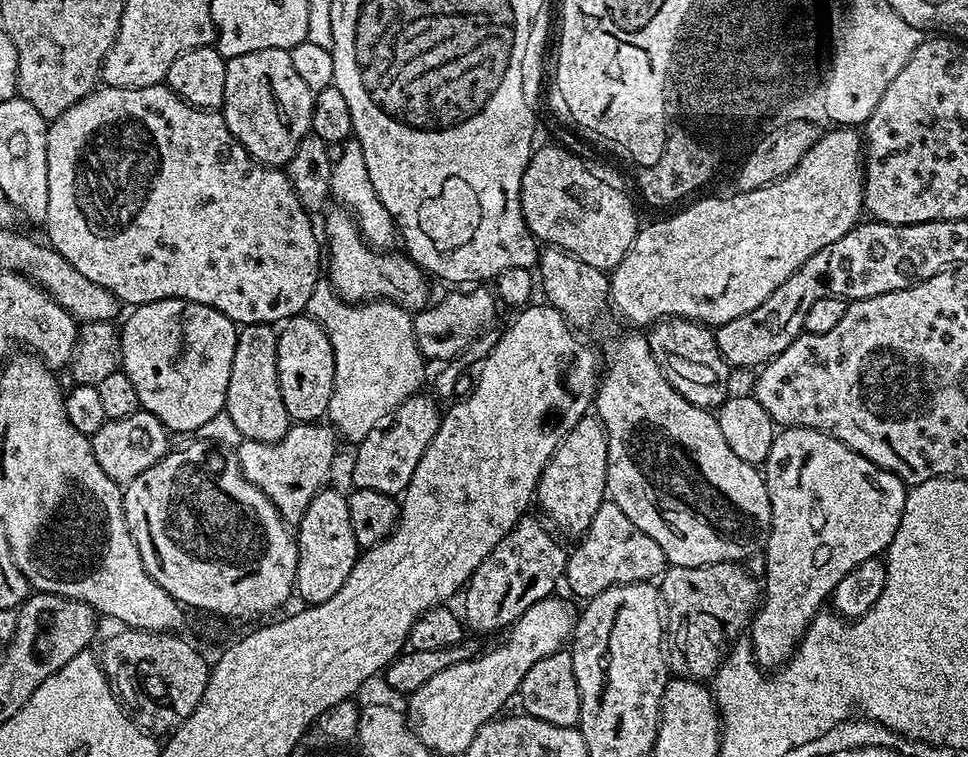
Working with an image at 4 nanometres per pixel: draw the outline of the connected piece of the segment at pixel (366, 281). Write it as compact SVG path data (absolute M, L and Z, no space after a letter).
M343 211L327 213L326 272L327 275L328 272L332 275L330 284L336 295L350 304L363 304L369 300L391 300L393 304L400 304L409 310L429 307L429 277L425 270L407 255L391 256L388 252L375 252L360 237L361 225L357 217L351 211Z

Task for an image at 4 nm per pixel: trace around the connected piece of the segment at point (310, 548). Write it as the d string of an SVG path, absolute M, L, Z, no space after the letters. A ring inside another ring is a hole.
M330 486L313 498L308 512L298 525L302 564L312 564L312 568L316 568L316 572L307 572L301 568L298 573L298 596L308 600L304 602L319 602L334 598L334 594L338 594L347 581L344 572L350 572L348 564L356 564L362 552L360 545L356 543L348 496L345 493L335 492L334 488Z

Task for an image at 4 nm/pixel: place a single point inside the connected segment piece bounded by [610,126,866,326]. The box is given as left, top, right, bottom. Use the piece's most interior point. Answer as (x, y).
(714, 262)

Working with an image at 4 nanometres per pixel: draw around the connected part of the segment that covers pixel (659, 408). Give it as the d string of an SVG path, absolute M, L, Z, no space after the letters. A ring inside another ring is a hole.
M632 332L613 346L608 373L605 376L603 373L594 401L595 411L600 411L598 419L607 429L610 441L608 492L611 503L617 504L642 534L650 534L650 538L662 546L669 565L693 568L744 562L747 556L767 549L772 533L774 509L767 479L757 465L742 462L742 458L730 450L719 419L709 409L690 403L683 391L671 382L647 335Z

